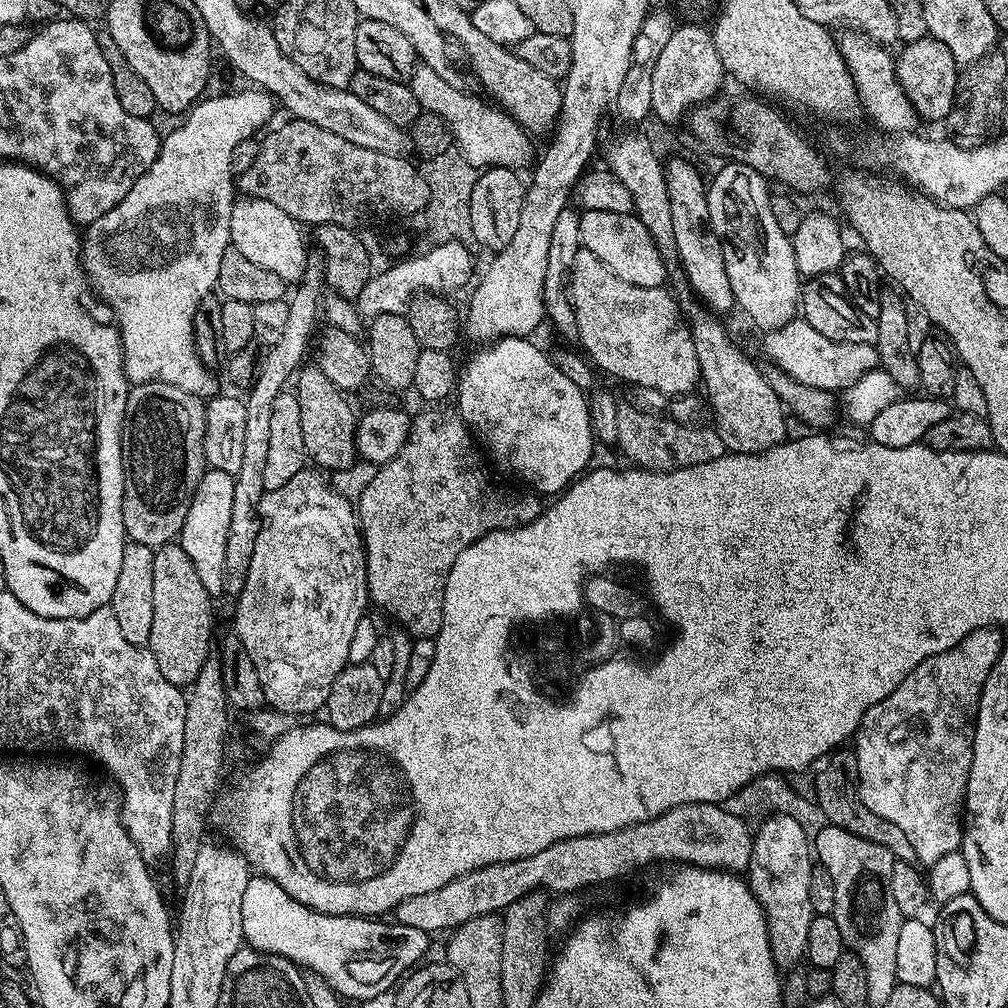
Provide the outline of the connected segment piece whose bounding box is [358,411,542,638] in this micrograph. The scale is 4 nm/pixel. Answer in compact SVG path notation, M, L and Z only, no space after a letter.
M455 411L452 412L424 412L414 420L414 438L410 438L400 448L400 453L389 462L389 464L379 465L375 469L374 475L365 486L365 489L358 497L358 523L360 534L364 541L364 557L366 558L366 574L368 575L368 595L371 603L380 608L385 608L394 619L397 620L399 627L413 638L435 638L440 632L442 623L442 602L444 601L446 578L458 554L484 537L488 532L496 532L498 529L510 529L518 524L528 524L534 518L538 518L542 511L541 497L536 494L524 496L514 494L504 485L493 480L489 468L484 464L483 451L477 444L471 429L466 427L463 420Z

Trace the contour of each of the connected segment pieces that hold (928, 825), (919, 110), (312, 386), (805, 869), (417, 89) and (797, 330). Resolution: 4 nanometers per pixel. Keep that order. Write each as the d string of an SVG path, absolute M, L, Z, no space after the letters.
M994 628L974 630L958 646L926 658L878 706L870 706L854 737L854 771L860 786L860 801L874 814L894 822L910 838L921 865L931 866L962 844L964 795L970 778L972 747L976 733L976 712L986 678L1006 647L1001 633Z
M927 34L920 40L904 44L901 49L900 56L898 52L895 57L896 77L906 98L914 106L917 117L921 121L947 121L958 104L956 92L958 65L954 54L950 54L950 50L942 46L942 42Z
M317 366L301 367L294 380L294 391L298 398L298 410L302 414L302 442L307 459L312 460L317 469L340 471L357 463L356 426L358 412L348 405L349 398L336 388Z
M774 814L759 824L760 828L757 827L753 835L751 862L746 870L746 878L749 888L763 907L776 967L791 970L807 955L807 935L815 916L810 905L810 874L814 867L814 852L809 833L796 819Z
M423 66L417 67L412 73L410 83L414 98L418 98L421 109L445 120L452 131L455 147L471 164L476 165L477 169L490 167L524 170L524 167L527 169L533 163L529 133L521 128L507 111L496 106L491 108L486 101L463 92L458 86L459 83L447 80L443 72L435 72Z
M802 318L791 320L786 326L765 331L764 352L777 364L781 373L796 379L806 386L837 390L851 389L866 374L880 368L880 359L876 353L875 344L862 342L834 342L814 330Z

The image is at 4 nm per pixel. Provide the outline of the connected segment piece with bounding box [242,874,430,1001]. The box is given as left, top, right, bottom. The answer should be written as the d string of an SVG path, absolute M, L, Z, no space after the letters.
M259 874L249 879L246 894L242 894L244 944L259 952L278 954L301 970L317 972L342 998L364 996L365 1001L370 1001L383 997L383 992L391 993L401 977L425 959L429 933L386 921L384 918L328 916L315 912L290 898L278 882Z

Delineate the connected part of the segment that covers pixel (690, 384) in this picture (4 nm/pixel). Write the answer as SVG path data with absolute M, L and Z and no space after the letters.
M581 247L578 250L578 258L574 258L574 266L570 273L570 295L571 301L576 310L577 330L579 332L578 340L584 343L583 351L594 361L595 367L602 370L605 368L608 372L613 372L616 376L621 376L624 380L633 380L636 384L648 384L651 380L656 380L664 372L664 392L668 398L677 396L687 396L697 391L698 385L701 383L700 367L698 366L698 358L694 354L694 342L692 341L691 327L686 323L685 313L676 305L676 300L667 292L667 287L647 288L646 286L634 286L630 282L622 282L622 278L618 278L618 274L614 274L604 263L594 255L591 250Z

